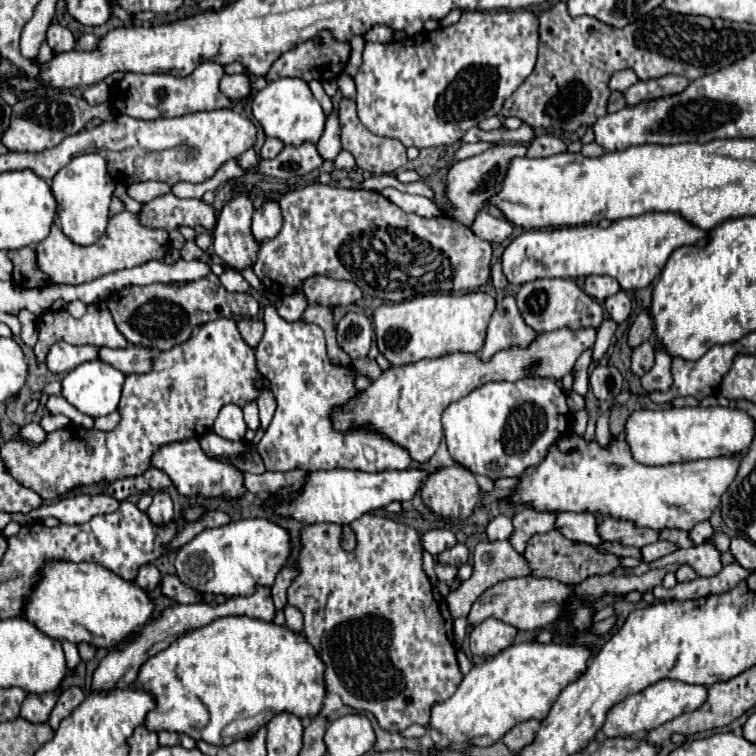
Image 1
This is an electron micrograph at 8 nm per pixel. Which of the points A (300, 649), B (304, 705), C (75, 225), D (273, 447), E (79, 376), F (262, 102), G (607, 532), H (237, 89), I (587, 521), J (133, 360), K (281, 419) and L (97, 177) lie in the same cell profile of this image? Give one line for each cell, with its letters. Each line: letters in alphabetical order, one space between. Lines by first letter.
A B
C L
D K
E
F
G
H
I
J

